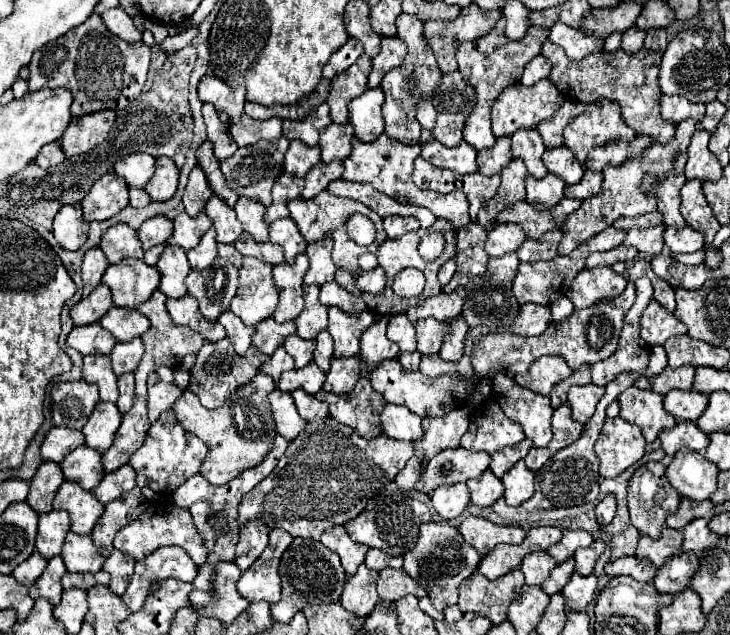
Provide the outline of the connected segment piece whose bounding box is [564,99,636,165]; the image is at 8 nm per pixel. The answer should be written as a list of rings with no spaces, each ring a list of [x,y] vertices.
[[[608,99],[588,105],[586,111],[564,129],[564,145],[582,165],[586,165],[588,153],[594,147],[610,141],[632,141],[634,137],[636,133],[622,121],[618,105]]]

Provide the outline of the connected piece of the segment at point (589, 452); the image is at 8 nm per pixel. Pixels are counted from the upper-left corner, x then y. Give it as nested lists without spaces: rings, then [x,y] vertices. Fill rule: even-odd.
[[[622,373],[618,375],[614,381],[610,381],[606,385],[606,392],[602,401],[596,407],[594,417],[584,425],[584,431],[580,435],[578,441],[574,441],[574,445],[568,445],[566,449],[558,451],[554,457],[550,457],[550,461],[546,465],[542,465],[542,469],[536,473],[536,493],[530,501],[522,503],[524,511],[534,511],[534,509],[556,509],[556,507],[574,507],[574,505],[582,505],[588,501],[594,501],[598,497],[598,457],[594,453],[594,443],[598,439],[598,433],[602,429],[602,421],[606,417],[606,407],[616,401],[616,397],[628,389],[632,383],[636,381],[636,373]]]

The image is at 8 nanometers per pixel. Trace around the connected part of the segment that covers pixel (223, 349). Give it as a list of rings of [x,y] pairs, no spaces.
[[[222,339],[222,341],[216,341],[216,343],[204,343],[202,349],[198,351],[198,357],[196,357],[196,363],[194,367],[190,369],[190,383],[188,383],[188,389],[198,395],[200,403],[208,409],[218,409],[224,405],[226,397],[236,391],[240,385],[246,385],[262,367],[262,363],[266,363],[270,357],[264,355],[260,349],[254,349],[250,347],[246,351],[246,355],[236,355],[230,341],[228,339]]]

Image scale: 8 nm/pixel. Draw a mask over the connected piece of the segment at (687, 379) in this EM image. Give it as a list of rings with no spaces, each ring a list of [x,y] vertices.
[[[682,365],[678,369],[666,367],[660,375],[648,379],[650,381],[650,389],[666,395],[672,389],[680,389],[680,391],[690,391],[692,389],[692,381],[694,381],[694,373],[696,369],[692,365]]]

